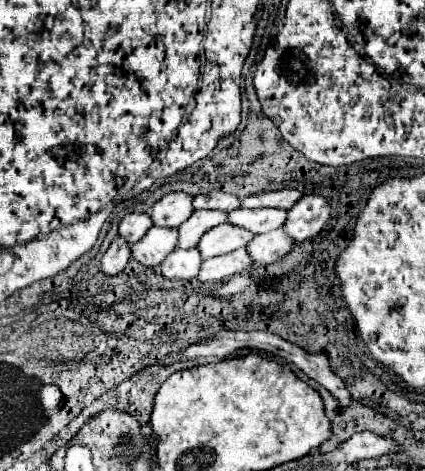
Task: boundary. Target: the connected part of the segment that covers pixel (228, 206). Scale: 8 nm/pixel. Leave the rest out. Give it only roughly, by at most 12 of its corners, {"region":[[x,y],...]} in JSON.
{"region":[[223,191],[193,199],[195,209],[235,211],[241,199]]}

